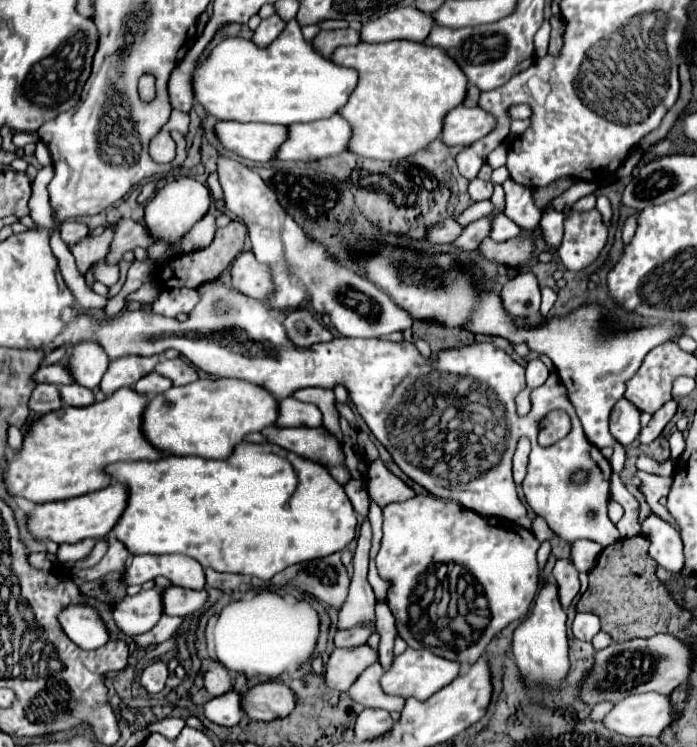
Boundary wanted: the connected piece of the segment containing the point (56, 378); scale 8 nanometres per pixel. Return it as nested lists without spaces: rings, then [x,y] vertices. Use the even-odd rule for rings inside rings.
[[[64,363],[58,365],[48,365],[48,367],[40,367],[34,373],[34,381],[36,383],[52,383],[52,385],[70,385],[72,377],[66,369]]]

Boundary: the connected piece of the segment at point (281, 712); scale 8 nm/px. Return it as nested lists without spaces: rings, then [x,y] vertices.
[[[262,681],[242,695],[242,711],[248,719],[272,721],[286,717],[296,705],[296,695],[290,687],[278,681]]]

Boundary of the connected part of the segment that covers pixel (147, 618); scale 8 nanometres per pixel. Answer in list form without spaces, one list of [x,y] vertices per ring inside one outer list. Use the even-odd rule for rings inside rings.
[[[162,587],[124,597],[114,607],[114,621],[124,635],[142,635],[162,617]]]

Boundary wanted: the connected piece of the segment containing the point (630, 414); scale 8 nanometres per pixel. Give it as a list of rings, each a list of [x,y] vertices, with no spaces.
[[[620,399],[610,413],[610,433],[612,433],[612,437],[620,445],[628,447],[630,443],[636,441],[640,429],[642,429],[640,427],[640,411],[634,409],[634,405],[630,401]]]

